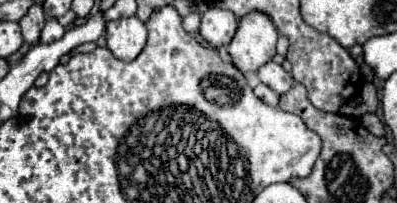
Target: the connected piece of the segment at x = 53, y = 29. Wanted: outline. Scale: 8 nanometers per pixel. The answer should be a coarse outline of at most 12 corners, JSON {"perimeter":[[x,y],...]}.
{"perimeter":[[57,20],[43,26],[39,42],[51,44],[65,34]]}

